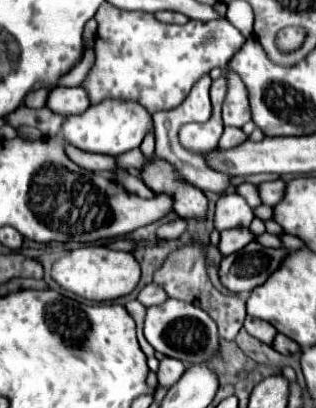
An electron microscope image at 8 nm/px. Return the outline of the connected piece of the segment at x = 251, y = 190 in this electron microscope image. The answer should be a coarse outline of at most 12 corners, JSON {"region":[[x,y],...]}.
{"region":[[245,182],[235,192],[249,202],[251,208],[261,206],[259,188]]}

